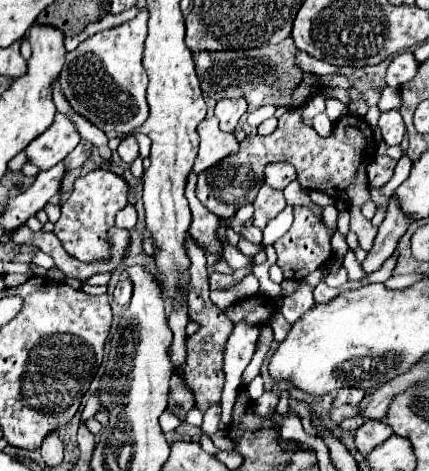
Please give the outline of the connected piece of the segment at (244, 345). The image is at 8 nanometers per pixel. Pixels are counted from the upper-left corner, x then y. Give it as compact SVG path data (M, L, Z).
M238 321L238 323L234 323L234 331L230 333L230 339L226 341L226 347L224 347L226 383L224 383L222 401L220 401L222 403L222 417L220 417L220 425L218 425L220 431L226 431L226 427L230 425L230 411L234 407L238 383L254 355L258 333L260 333L258 325L252 325L248 321Z

